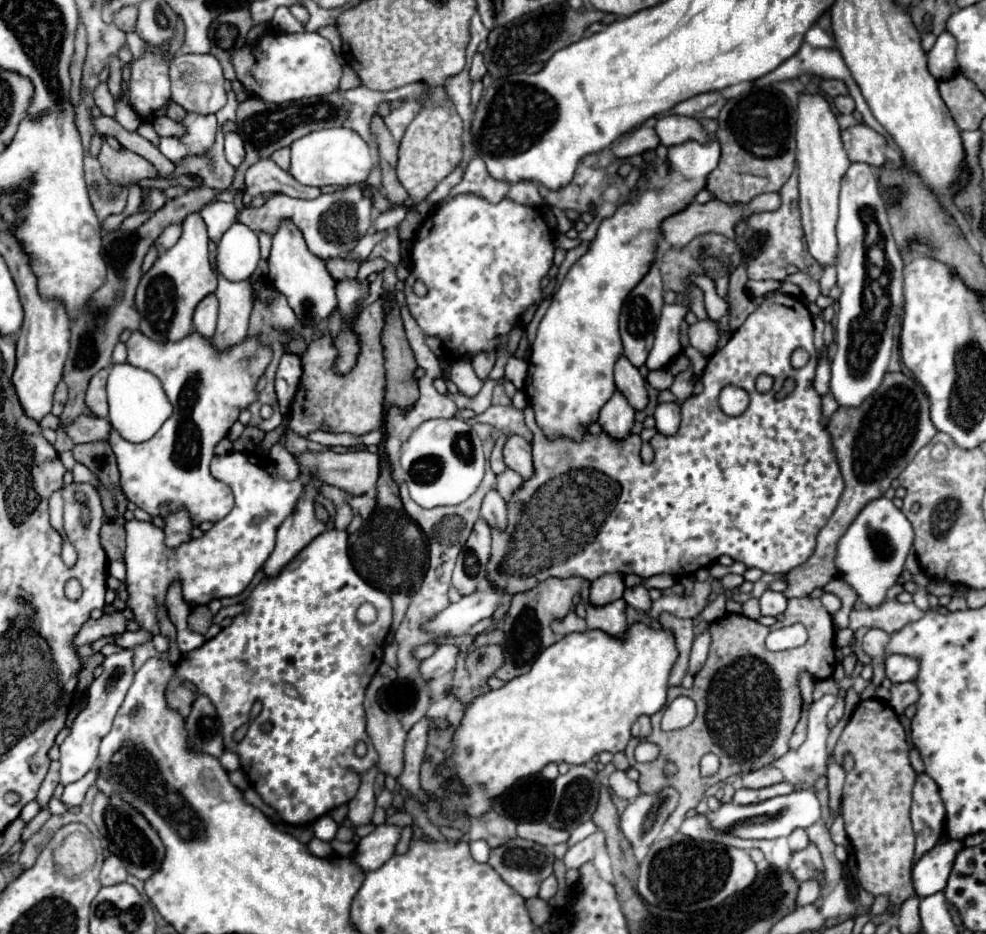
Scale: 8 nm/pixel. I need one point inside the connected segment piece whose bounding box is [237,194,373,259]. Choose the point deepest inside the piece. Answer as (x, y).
(331, 228)

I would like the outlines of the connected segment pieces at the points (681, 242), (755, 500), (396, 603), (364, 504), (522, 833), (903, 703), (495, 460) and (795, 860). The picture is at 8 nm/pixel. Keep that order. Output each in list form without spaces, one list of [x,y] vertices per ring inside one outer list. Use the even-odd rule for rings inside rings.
[[[761,193],[757,197],[753,197],[749,203],[737,203],[737,205],[727,205],[725,201],[719,199],[711,199],[705,205],[699,203],[691,203],[685,211],[669,217],[667,221],[663,221],[661,231],[665,235],[665,241],[669,241],[675,249],[685,247],[693,237],[697,235],[705,235],[705,233],[721,233],[725,237],[735,237],[735,225],[743,219],[747,219],[753,213],[761,213],[761,211],[775,211],[781,207],[781,195],[779,193]]]
[[[771,291],[765,295],[765,299],[761,301],[761,305],[745,319],[745,323],[731,335],[731,339],[725,343],[725,347],[721,347],[719,351],[715,351],[705,367],[705,373],[701,377],[703,383],[703,393],[701,395],[693,395],[689,397],[683,405],[681,405],[681,427],[675,435],[671,437],[663,437],[663,435],[655,435],[651,437],[651,447],[655,451],[655,459],[651,463],[643,463],[641,461],[641,439],[639,435],[629,435],[625,439],[613,439],[607,433],[601,435],[591,435],[589,431],[583,431],[581,441],[573,441],[569,437],[557,437],[557,439],[549,439],[543,429],[537,425],[535,421],[535,413],[531,407],[525,407],[525,423],[529,425],[529,429],[533,431],[533,461],[535,461],[535,475],[533,479],[525,481],[523,487],[513,495],[513,499],[507,505],[509,511],[509,525],[503,533],[495,533],[493,531],[493,551],[491,551],[491,559],[487,565],[487,579],[493,585],[499,585],[501,589],[507,589],[511,593],[521,593],[523,589],[531,589],[535,587],[539,581],[545,581],[547,577],[573,577],[579,575],[583,579],[595,581],[595,577],[601,577],[603,573],[637,573],[643,579],[653,577],[653,575],[663,575],[663,573],[673,573],[673,575],[691,575],[701,567],[709,567],[711,563],[715,563],[721,555],[729,555],[735,561],[745,563],[747,567],[757,567],[763,573],[773,573],[773,575],[785,575],[791,569],[795,569],[797,565],[805,563],[813,551],[815,551],[815,539],[817,533],[821,531],[821,527],[827,523],[827,519],[833,515],[839,497],[843,493],[843,483],[841,483],[841,471],[837,465],[837,455],[831,443],[831,435],[827,431],[825,425],[821,425],[823,419],[823,411],[821,411],[821,395],[815,391],[813,387],[813,377],[815,377],[815,367],[817,367],[817,351],[813,345],[813,319],[809,309],[793,295],[785,295],[781,291]],[[803,347],[809,351],[811,359],[805,367],[795,369],[791,367],[791,353]],[[761,373],[769,373],[771,377],[775,377],[775,385],[769,393],[759,393],[755,389],[755,379]],[[785,379],[795,379],[795,391],[791,395],[787,395],[785,399],[777,399],[777,391],[783,387]],[[725,385],[735,385],[741,387],[749,393],[751,401],[749,407],[745,409],[745,413],[737,415],[737,417],[729,417],[721,411],[721,407],[717,405],[717,397],[719,391]]]
[[[393,593],[391,595],[391,601],[393,601],[393,625],[391,629],[395,631],[407,611],[407,605],[409,605],[409,595],[407,593]]]
[[[363,495],[363,497],[349,497],[347,501],[355,513],[361,513],[363,519],[367,519],[371,515],[371,509],[375,507],[375,499],[371,499],[369,495]]]
[[[519,823],[517,825],[517,835],[521,839],[529,839],[529,841],[535,841],[539,845],[545,845],[545,847],[551,847],[551,845],[557,845],[557,843],[563,843],[569,839],[569,833],[563,831],[563,829],[555,829],[555,827],[549,827],[547,823]]]
[[[897,683],[897,685],[891,685],[889,691],[891,691],[889,705],[895,709],[897,715],[903,715],[905,707],[911,703],[917,703],[919,699],[919,691],[915,683]]]
[[[503,433],[503,435],[497,439],[497,443],[495,443],[495,447],[493,447],[493,453],[491,453],[491,469],[493,469],[497,475],[507,469],[507,465],[505,465],[505,461],[503,461],[503,445],[505,445],[505,441],[507,441],[507,435]]]
[[[809,843],[805,849],[795,851],[789,859],[789,871],[797,881],[805,881],[807,877],[819,877],[823,879],[823,861],[819,855],[819,849]]]

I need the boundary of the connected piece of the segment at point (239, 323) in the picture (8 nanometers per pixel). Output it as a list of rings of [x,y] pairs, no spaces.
[[[219,277],[215,297],[219,299],[219,321],[217,331],[211,337],[211,345],[215,351],[229,351],[247,337],[247,323],[253,309],[251,283],[233,283],[225,277]]]

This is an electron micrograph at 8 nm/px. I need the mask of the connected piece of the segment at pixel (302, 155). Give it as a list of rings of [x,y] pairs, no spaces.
[[[347,127],[319,129],[293,143],[293,159],[289,173],[303,185],[347,187],[347,185],[363,183],[369,177],[371,169],[373,169],[371,147],[353,129]]]

